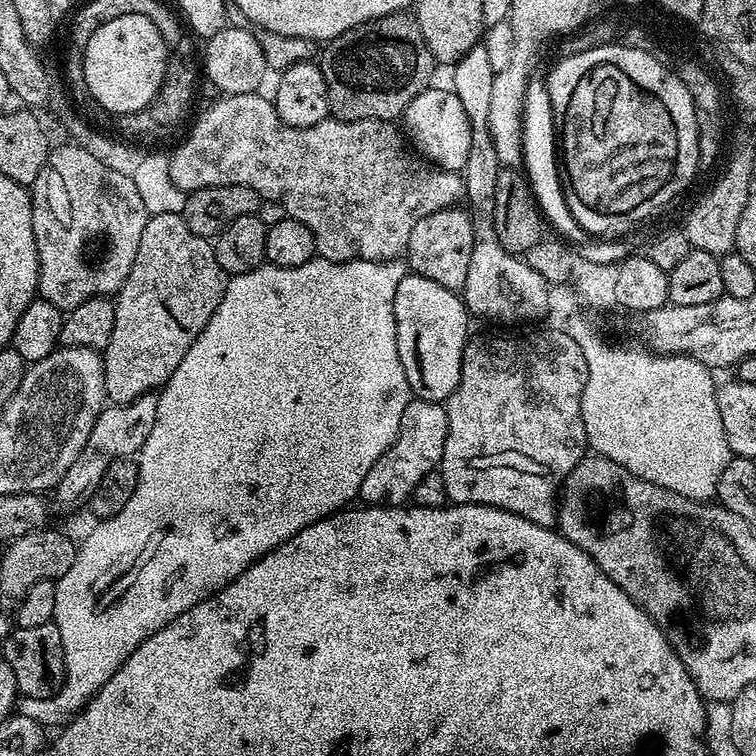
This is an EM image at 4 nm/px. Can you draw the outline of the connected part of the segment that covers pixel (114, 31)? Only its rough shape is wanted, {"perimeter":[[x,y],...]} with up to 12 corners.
{"perimeter":[[125,14],[91,29],[86,86],[131,116],[160,92],[170,49]]}

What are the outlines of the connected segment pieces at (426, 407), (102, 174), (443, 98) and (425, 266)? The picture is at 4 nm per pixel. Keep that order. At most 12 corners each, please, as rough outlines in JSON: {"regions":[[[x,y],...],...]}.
{"regions":[[[413,398],[359,499],[403,505],[439,469],[447,407]],[[77,143],[30,185],[39,295],[119,293],[149,212]],[[429,86],[403,114],[423,159],[463,173],[471,130],[452,90]],[[460,206],[414,222],[406,264],[463,289],[474,230]]]}

